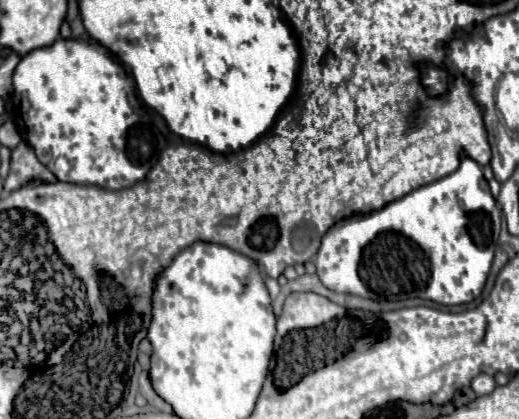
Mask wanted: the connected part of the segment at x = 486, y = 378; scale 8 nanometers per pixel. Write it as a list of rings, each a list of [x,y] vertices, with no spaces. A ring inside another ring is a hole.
[[[479,374],[477,378],[473,378],[471,388],[475,390],[477,396],[485,396],[485,394],[491,394],[491,392],[493,392],[495,380],[493,380],[489,374]]]

